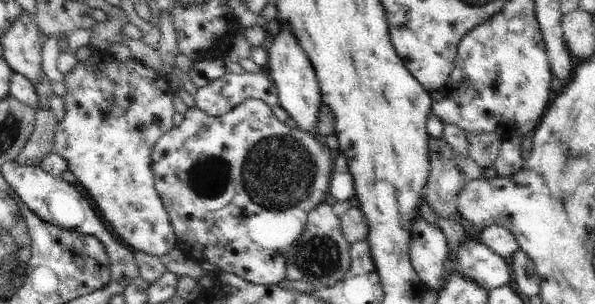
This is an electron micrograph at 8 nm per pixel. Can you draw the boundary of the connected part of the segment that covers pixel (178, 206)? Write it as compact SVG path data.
M246 99L235 109L222 116L210 116L191 104L183 115L183 121L164 133L154 145L151 154L151 169L153 172L155 191L162 201L163 207L169 216L177 244L185 256L186 261L201 263L210 262L216 265L219 272L230 272L242 277L245 281L254 284L276 285L284 279L286 274L286 253L294 245L296 239L304 233L304 227L310 211L323 203L329 195L330 179L332 178L334 159L328 147L320 141L320 137L312 133L305 133L299 128L290 129L285 123L279 121L270 107L258 99Z

